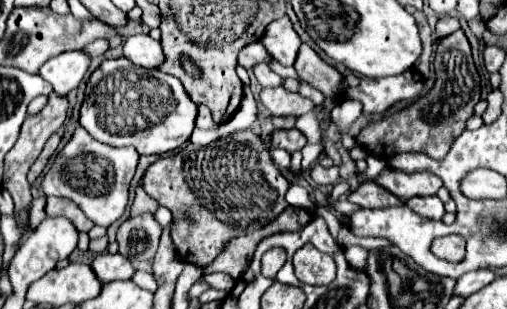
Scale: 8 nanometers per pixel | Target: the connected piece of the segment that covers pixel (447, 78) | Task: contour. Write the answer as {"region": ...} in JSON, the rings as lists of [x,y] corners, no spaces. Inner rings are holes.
{"region":[[[462,30],[446,38],[438,38],[432,66],[436,80],[428,94],[386,118],[370,122],[358,132],[356,142],[364,146],[366,152],[382,160],[390,160],[400,152],[422,152],[434,160],[442,160],[448,154],[450,142],[454,142],[454,138],[466,130],[466,120],[472,116],[472,110],[480,100],[480,76],[472,62],[470,44]]]}

